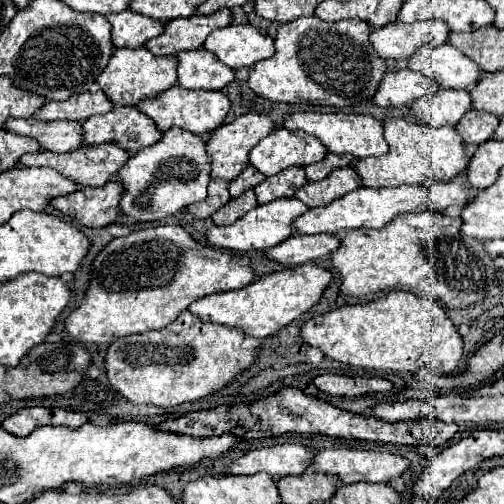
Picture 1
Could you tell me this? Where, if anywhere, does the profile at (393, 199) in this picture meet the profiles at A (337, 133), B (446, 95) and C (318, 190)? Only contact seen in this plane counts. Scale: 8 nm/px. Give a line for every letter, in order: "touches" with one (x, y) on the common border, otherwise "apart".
A: apart
B: apart
C: touches (335, 199)

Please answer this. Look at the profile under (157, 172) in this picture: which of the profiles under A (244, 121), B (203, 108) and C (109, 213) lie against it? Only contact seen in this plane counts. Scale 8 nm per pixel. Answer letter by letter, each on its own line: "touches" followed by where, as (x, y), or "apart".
A: touches (208, 160)
B: touches (180, 128)
C: touches (119, 199)

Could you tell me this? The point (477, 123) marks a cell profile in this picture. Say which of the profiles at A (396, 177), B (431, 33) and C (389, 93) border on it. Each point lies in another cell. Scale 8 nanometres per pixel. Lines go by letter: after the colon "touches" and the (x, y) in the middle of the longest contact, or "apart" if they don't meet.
A: touches (459, 136)
B: apart
C: apart

